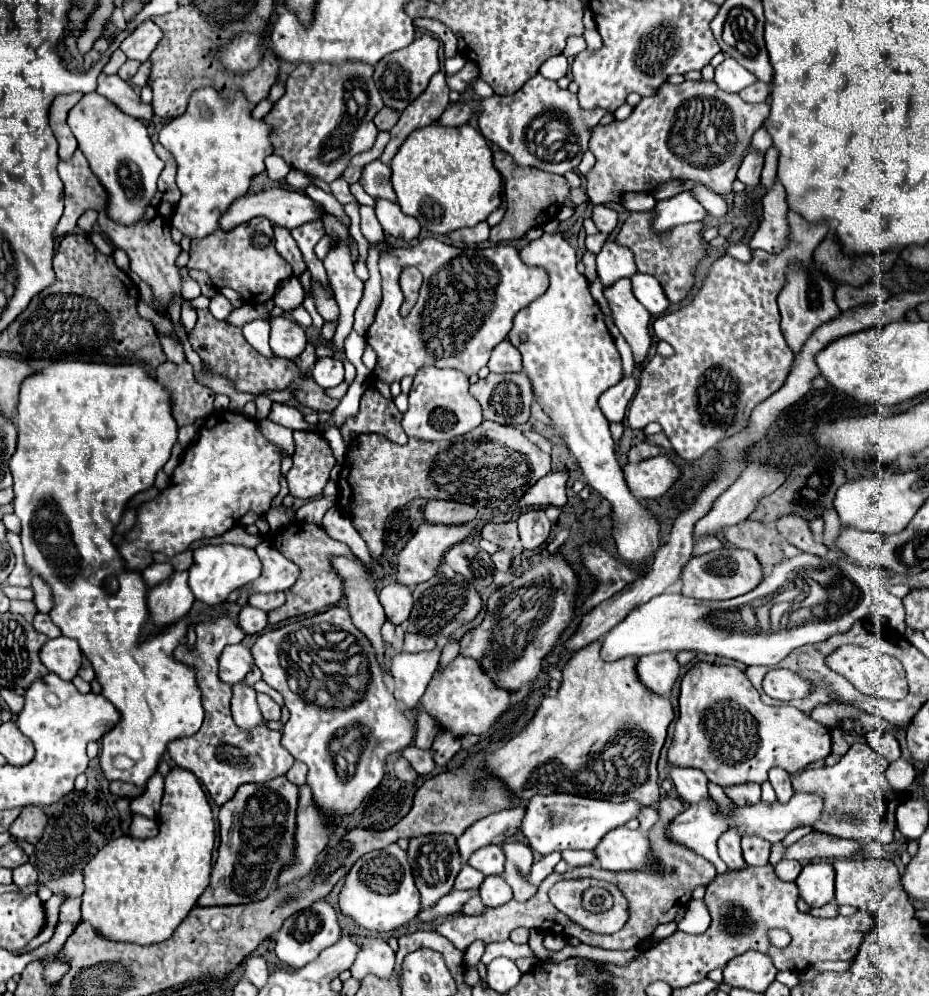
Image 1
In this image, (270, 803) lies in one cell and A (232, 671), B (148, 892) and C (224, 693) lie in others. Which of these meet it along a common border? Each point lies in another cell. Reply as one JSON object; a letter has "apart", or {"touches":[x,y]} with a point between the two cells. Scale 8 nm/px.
{"A":"apart","B":{"touches":[206,886]},"C":{"touches":[249,783]}}

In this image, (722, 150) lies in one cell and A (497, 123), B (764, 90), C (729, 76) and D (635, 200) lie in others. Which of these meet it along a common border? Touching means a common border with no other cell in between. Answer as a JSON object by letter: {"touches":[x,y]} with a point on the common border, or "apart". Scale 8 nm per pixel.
{"A":{"touches":[591,135]},"B":{"touches":[749,101]},"C":{"touches":[723,89]},"D":{"touches":[634,192]}}

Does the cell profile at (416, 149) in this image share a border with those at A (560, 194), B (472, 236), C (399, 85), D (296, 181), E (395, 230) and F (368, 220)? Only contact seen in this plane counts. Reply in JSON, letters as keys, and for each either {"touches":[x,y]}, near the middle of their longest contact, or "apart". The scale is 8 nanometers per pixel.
{"A":{"touches":[501,177]},"B":{"touches":[466,227]},"C":"apart","D":"apart","E":{"touches":[409,215]},"F":"apart"}

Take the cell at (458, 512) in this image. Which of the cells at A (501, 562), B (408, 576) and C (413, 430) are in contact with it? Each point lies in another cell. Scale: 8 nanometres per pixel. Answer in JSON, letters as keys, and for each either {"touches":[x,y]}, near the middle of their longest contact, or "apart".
{"A":"apart","B":{"touches":[447,525]},"C":"apart"}

